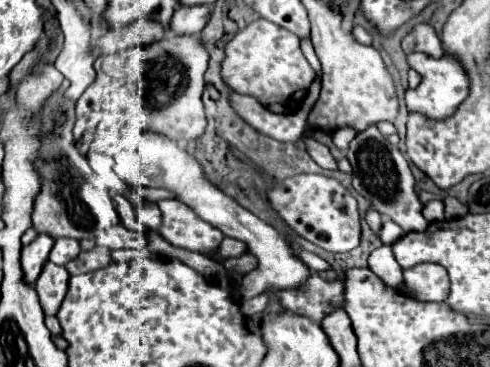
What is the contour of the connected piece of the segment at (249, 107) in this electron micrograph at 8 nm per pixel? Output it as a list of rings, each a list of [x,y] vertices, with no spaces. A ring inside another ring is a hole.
[[[314,79],[300,108],[296,108],[296,112],[288,112],[288,114],[274,114],[274,112],[266,110],[256,98],[242,96],[236,92],[230,94],[230,102],[232,102],[234,110],[248,124],[252,124],[258,132],[264,132],[266,136],[280,140],[280,142],[296,142],[302,136],[308,112],[316,103],[320,90],[321,80]]]

